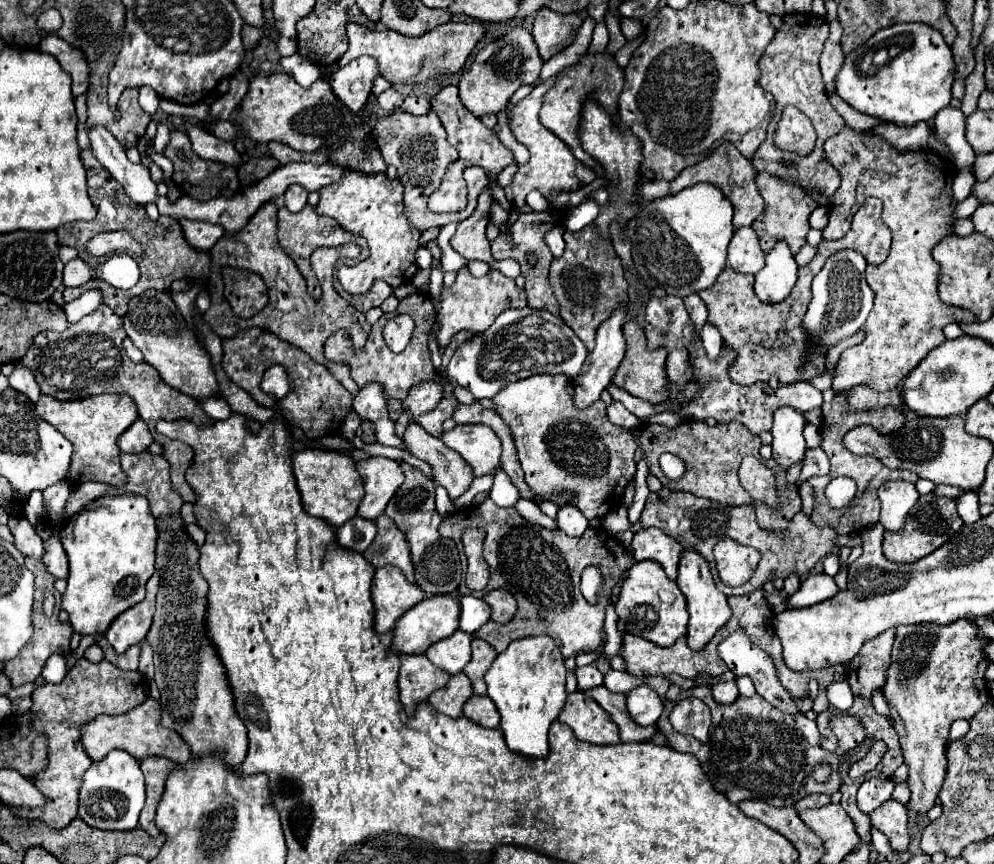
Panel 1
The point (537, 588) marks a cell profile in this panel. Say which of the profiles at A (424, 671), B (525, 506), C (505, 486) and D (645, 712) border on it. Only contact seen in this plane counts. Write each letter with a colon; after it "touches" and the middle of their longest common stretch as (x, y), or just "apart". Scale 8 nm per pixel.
A: apart
B: touches (532, 523)
C: touches (499, 505)
D: apart

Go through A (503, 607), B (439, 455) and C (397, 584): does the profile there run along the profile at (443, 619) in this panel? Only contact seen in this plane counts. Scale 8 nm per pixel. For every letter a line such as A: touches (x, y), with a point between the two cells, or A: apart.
A: apart
B: apart
C: touches (406, 611)

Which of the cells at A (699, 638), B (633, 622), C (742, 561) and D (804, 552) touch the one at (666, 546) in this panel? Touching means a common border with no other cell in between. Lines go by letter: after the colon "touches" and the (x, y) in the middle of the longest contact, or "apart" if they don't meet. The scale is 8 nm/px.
A: touches (678, 563)
B: touches (660, 565)
C: apart
D: touches (665, 533)

